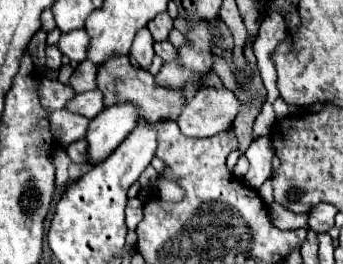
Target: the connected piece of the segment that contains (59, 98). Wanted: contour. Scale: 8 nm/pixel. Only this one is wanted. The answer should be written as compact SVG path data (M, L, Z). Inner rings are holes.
M41 77L41 99L47 105L49 111L55 109L65 109L65 105L75 97L77 93L73 91L71 85L63 85L59 81L45 81Z

